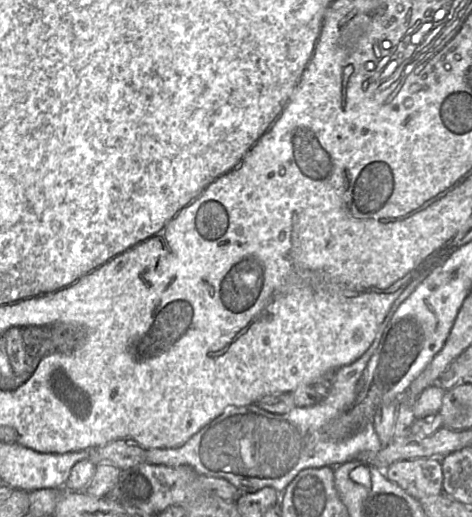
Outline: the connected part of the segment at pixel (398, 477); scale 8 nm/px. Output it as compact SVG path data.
M441 458L399 460L390 465L384 473L390 481L418 501L443 492Z

